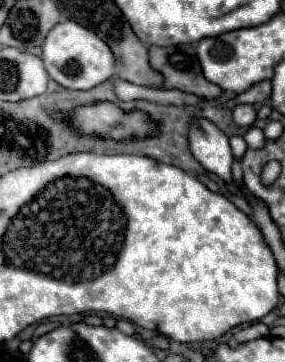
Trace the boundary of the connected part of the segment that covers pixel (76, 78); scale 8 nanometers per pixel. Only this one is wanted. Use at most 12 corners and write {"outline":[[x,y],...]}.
{"outline":[[75,21],[57,23],[41,59],[67,89],[113,77],[107,43]]}

